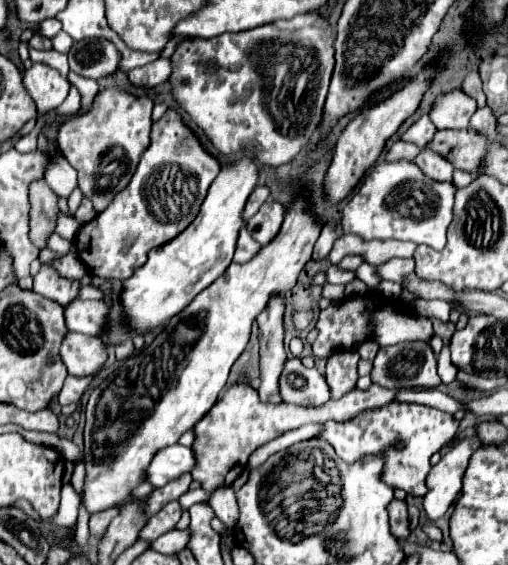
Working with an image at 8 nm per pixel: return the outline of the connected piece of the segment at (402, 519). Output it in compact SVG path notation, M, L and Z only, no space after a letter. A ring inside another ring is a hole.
M392 499L392 503L388 505L388 513L390 513L390 529L392 529L392 535L398 537L398 539L406 539L410 535L406 501Z

